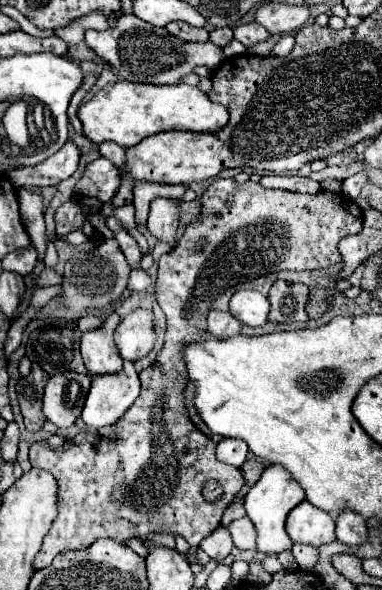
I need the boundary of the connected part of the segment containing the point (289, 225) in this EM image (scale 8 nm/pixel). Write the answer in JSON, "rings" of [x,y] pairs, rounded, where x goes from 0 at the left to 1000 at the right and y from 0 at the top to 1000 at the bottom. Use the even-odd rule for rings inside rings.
{"rings":[[[613,303],[555,307],[555,314],[539,320],[529,334],[529,375],[492,381],[466,415],[445,429],[419,436],[408,507],[424,527],[435,531],[440,544],[429,585],[414,598],[408,615],[366,629],[372,666],[335,693],[335,700],[298,720],[304,724],[298,741],[209,734],[194,744],[178,744],[152,761],[131,761],[120,747],[84,751],[79,758],[84,792],[131,798],[157,822],[152,876],[136,897],[115,910],[110,931],[89,947],[89,964],[126,961],[136,947],[168,931],[225,931],[230,924],[241,924],[251,914],[267,910],[330,920],[346,910],[382,917],[393,903],[440,900],[482,910],[497,920],[497,937],[492,937],[497,944],[518,934],[524,917],[576,890],[592,859],[613,849],[613,842],[623,839],[623,832],[644,815],[623,792],[576,785],[565,778],[560,771],[565,751],[550,741],[539,741],[529,731],[518,731],[513,720],[497,714],[482,683],[482,656],[492,649],[492,632],[471,592],[492,585],[492,578],[513,578],[513,564],[539,564],[545,524],[555,520],[565,503],[592,490],[743,456],[764,459],[859,456],[895,442],[895,432],[885,425],[885,408],[906,398],[927,398],[942,392],[948,392],[948,354],[901,327],[838,324],[827,331],[812,327],[796,331],[743,320],[691,320],[681,310],[660,307],[644,307],[634,314],[623,314]],[[513,408],[539,408],[534,422],[513,425]],[[545,812],[576,815],[586,825],[586,839],[565,853],[545,853],[529,842],[529,822]]]}

